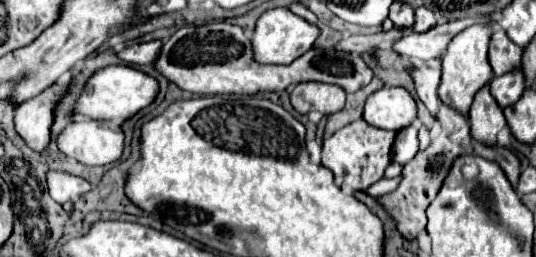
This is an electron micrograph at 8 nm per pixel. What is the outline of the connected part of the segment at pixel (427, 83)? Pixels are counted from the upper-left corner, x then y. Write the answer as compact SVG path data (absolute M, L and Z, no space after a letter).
M414 67L412 69L412 77L416 81L416 91L420 101L428 107L428 111L432 113L432 117L438 117L438 107L440 107L440 99L438 99L438 81L440 81L440 69L430 69L430 67Z

